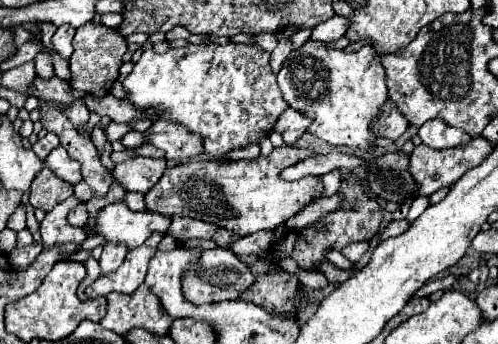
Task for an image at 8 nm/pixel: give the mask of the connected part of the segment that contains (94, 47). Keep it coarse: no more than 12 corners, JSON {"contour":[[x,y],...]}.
{"contour":[[88,22],[74,36],[70,86],[96,98],[118,78],[128,42]]}

